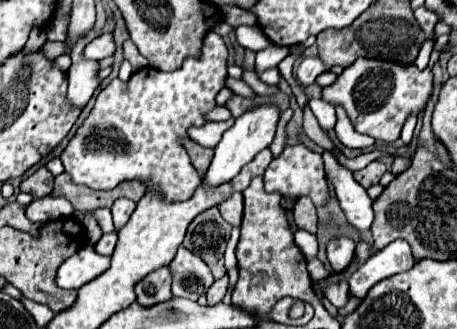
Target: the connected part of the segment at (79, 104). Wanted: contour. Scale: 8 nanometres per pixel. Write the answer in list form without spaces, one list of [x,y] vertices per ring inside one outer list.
[[[94,32],[80,40],[80,46],[74,46],[72,50],[72,66],[68,70],[68,94],[66,94],[66,102],[72,108],[84,108],[86,102],[92,98],[96,86],[100,84],[100,80],[96,78],[98,64],[94,60],[82,58],[82,50],[92,38]]]

